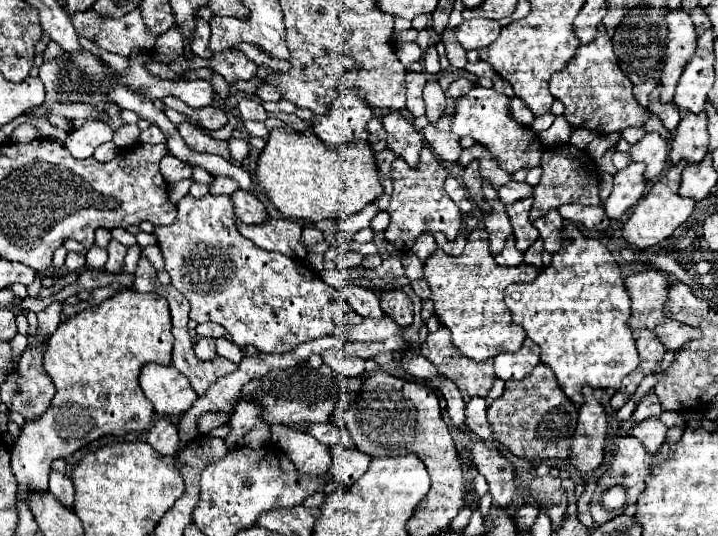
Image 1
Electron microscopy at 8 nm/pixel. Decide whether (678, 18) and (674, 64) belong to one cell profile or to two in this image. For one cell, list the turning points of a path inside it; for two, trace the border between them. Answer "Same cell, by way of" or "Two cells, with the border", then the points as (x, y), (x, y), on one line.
Same cell, by way of (677, 41)

